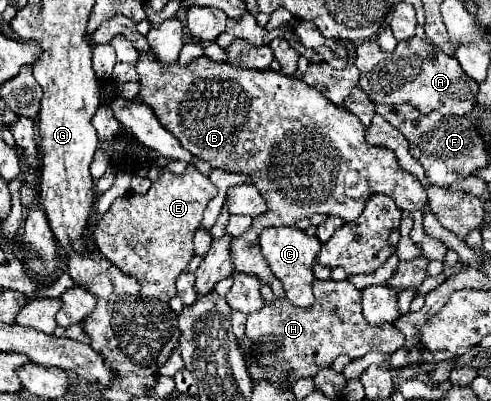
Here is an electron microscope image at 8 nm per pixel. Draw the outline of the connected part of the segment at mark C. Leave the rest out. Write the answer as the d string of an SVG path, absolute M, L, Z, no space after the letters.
M295 226L265 228L261 232L259 240L261 240L261 254L267 260L275 278L281 280L289 302L293 302L295 306L301 306L301 308L311 308L315 302L313 290L311 290L311 284L315 280L313 262L321 250L321 242L315 236L307 236L303 230L299 230Z

